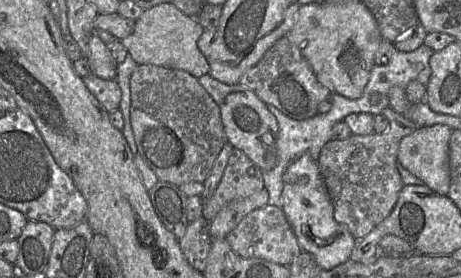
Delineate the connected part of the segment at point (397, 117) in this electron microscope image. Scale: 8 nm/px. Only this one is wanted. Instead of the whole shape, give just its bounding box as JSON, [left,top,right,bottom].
[318,107,422,239]

